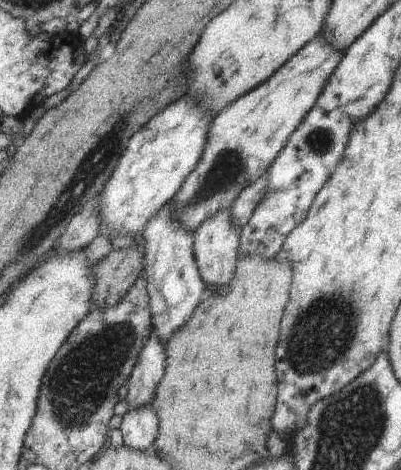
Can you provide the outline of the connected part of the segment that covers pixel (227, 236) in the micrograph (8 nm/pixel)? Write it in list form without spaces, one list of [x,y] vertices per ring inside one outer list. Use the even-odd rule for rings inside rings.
[[[233,206],[223,207],[203,221],[195,235],[195,255],[198,259],[200,274],[209,287],[229,285],[235,279],[239,263],[242,227],[235,221]]]

